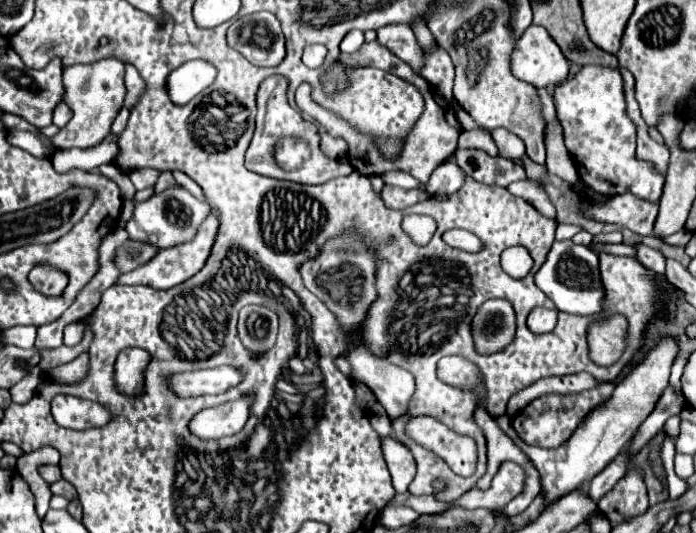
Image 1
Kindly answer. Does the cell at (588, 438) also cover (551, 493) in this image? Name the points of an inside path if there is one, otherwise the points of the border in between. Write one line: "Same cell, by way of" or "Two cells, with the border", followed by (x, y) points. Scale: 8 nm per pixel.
Same cell, by way of (562, 490)

